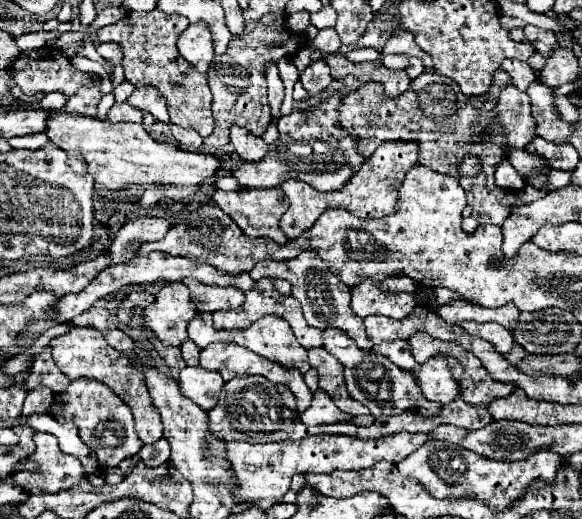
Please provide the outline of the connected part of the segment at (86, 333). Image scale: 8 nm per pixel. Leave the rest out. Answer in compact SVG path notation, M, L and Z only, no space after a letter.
M74 327L66 335L58 335L50 341L52 345L52 357L60 371L68 379L80 379L80 377L92 377L104 385L108 385L120 399L132 409L134 421L136 421L136 433L144 443L156 443L162 437L162 423L160 415L152 403L152 397L148 395L148 389L144 387L144 375L138 367L128 365L128 355L120 355L114 347L106 343L106 339L100 335L100 331L92 327Z

